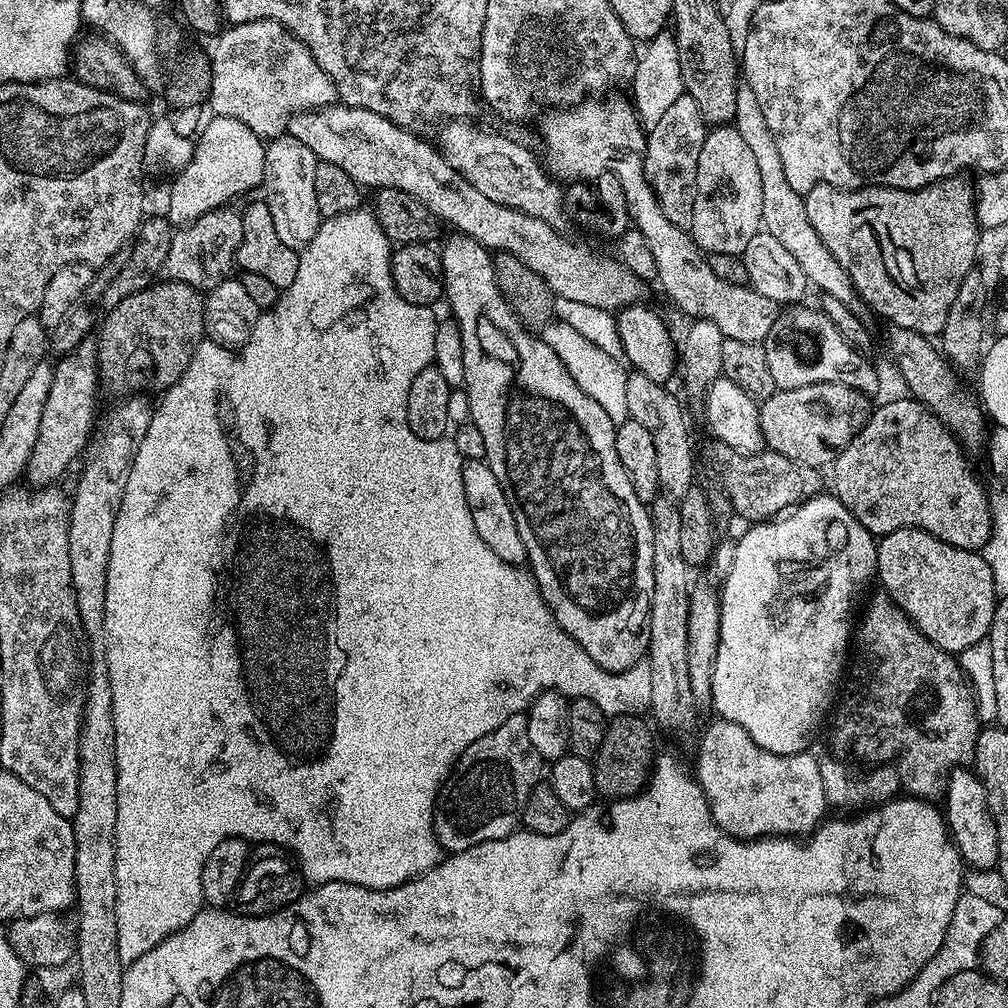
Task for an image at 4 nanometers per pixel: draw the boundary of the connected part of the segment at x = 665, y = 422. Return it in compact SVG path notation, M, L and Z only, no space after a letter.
M629 375L626 404L629 419L641 423L653 435L661 493L678 502L695 483L694 454L684 410L679 400L668 390L665 385L653 382L645 376Z

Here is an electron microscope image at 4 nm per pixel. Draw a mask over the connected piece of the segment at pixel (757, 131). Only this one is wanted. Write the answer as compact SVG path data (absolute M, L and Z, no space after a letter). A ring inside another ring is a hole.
M742 84L738 90L735 106L735 118L732 121L738 134L745 139L746 146L753 151L753 157L757 159L758 172L762 181L762 212L761 225L763 229L772 234L775 239L798 261L798 266L806 275L809 285L819 289L822 294L832 294L840 302L853 305L857 301L856 290L848 272L832 254L827 250L825 243L818 236L806 215L806 206L803 195L791 189L790 182L783 173L782 158L773 132L763 117L762 106L755 97L754 90L747 84Z

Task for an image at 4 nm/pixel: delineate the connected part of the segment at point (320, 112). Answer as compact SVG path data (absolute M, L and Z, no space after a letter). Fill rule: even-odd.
M337 103L301 113L291 123L290 134L310 146L317 161L325 160L341 167L365 189L396 187L425 204L437 221L453 224L457 233L474 238L489 250L514 254L514 258L526 262L534 274L541 276L556 296L598 306L611 313L641 299L642 281L624 263L595 256L560 236L557 229L541 218L486 198L486 194L474 190L462 173L450 166L439 147L427 144L420 137L423 135L382 118L382 114Z

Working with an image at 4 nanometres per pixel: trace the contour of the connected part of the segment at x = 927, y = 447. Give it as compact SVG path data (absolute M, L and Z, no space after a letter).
M903 399L888 400L881 408L871 409L867 422L852 439L850 446L836 454L836 462L830 468L831 491L873 537L885 536L899 528L921 528L950 546L980 552L992 532L989 489L984 488L971 462L964 457L965 445L956 433L920 401Z

